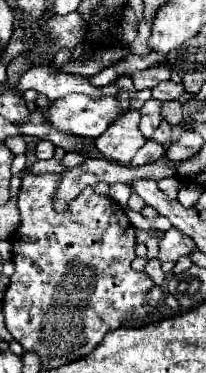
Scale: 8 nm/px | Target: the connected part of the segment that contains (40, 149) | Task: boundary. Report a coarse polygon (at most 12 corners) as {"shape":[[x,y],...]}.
{"shape":[[40,140],[36,156],[40,160],[54,158],[52,142]]}

